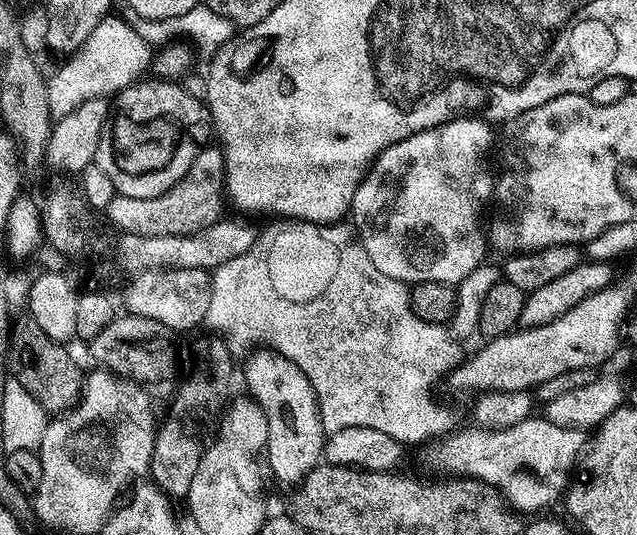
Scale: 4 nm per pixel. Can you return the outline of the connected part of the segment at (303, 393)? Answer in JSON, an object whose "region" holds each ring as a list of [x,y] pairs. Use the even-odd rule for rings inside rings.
{"region":[[[254,349],[245,356],[244,362],[245,390],[258,402],[268,421],[264,459],[266,455],[271,471],[280,480],[296,485],[312,468],[319,466],[326,446],[327,432],[322,429],[316,393],[304,372],[279,351]]]}

